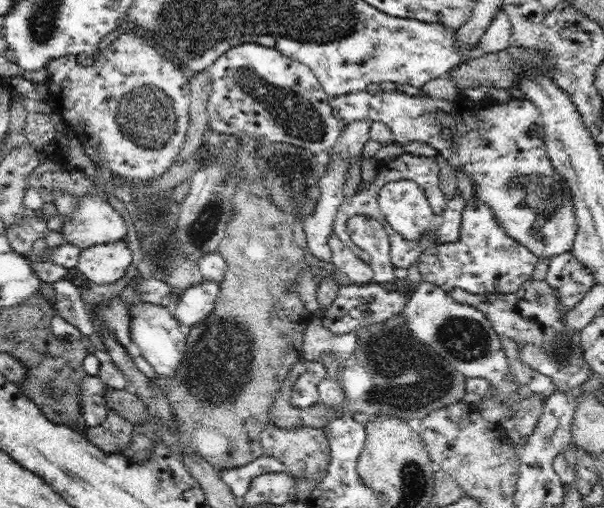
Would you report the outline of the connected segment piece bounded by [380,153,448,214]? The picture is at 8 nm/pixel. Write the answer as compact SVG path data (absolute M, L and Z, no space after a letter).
M402 153L400 157L380 165L384 172L383 182L413 180L424 190L434 214L444 212L448 199L439 186L440 169L433 157Z

